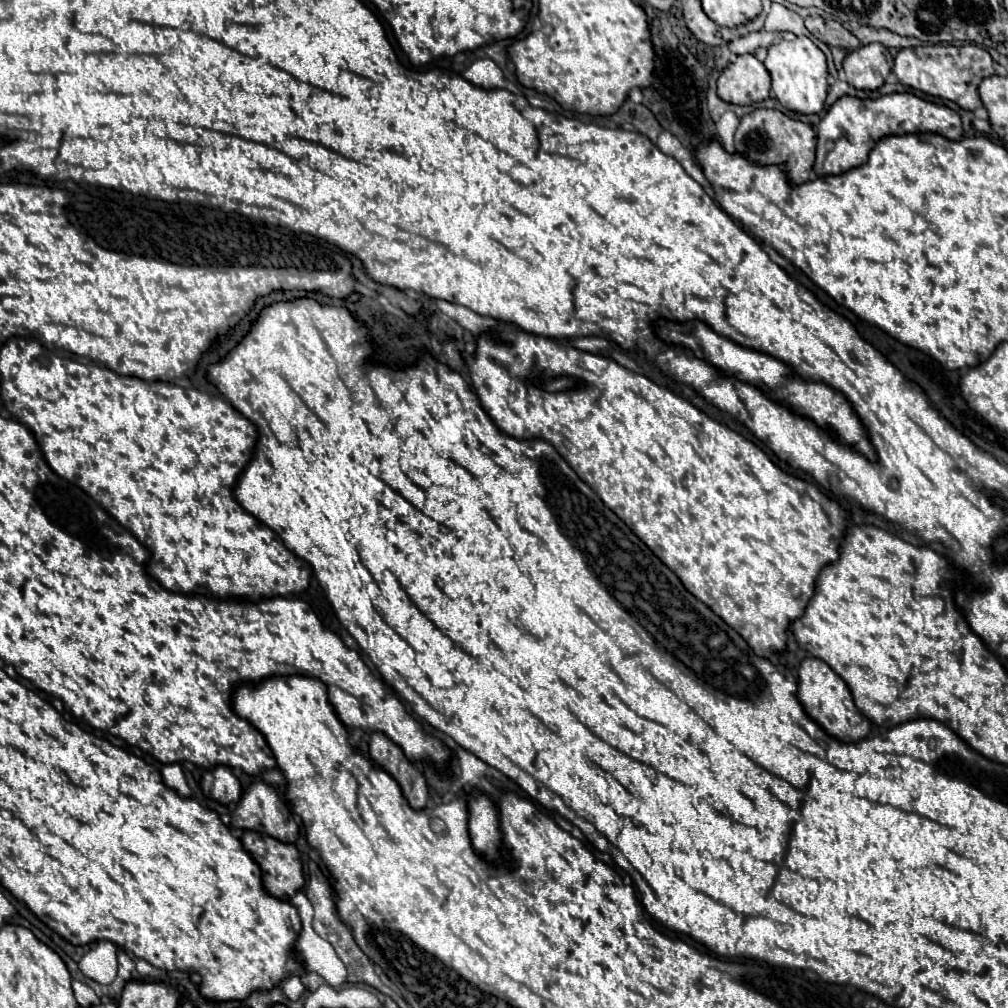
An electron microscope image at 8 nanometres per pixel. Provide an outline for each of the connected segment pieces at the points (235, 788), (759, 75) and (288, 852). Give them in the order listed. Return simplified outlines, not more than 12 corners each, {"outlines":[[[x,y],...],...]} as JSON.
{"outlines":[[[225,765],[211,769],[211,797],[223,805],[241,797],[239,779]],[[739,55],[717,79],[735,105],[769,97],[771,75],[755,55]],[[243,831],[243,847],[277,881],[275,895],[303,889],[297,847]]]}

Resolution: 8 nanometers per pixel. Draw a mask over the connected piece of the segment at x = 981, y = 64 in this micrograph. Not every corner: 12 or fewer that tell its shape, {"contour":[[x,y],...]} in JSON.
{"contour":[[977,45],[899,49],[899,83],[969,111],[991,55]]}

